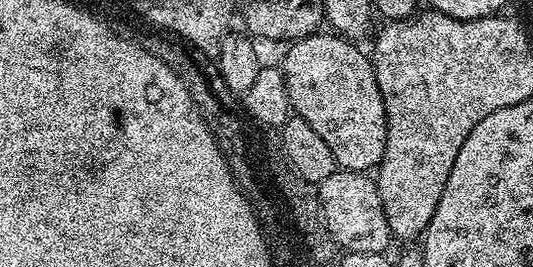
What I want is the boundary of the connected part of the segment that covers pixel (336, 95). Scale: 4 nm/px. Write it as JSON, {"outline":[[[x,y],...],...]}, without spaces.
{"outline":[[[318,30],[313,35],[292,41],[286,56],[279,61],[283,78],[287,82],[290,109],[305,120],[327,142],[327,150],[335,154],[338,169],[347,172],[368,173],[376,169],[385,149],[385,107],[383,94],[379,94],[379,82],[375,82],[373,61],[360,52],[358,45],[329,30]]]}

